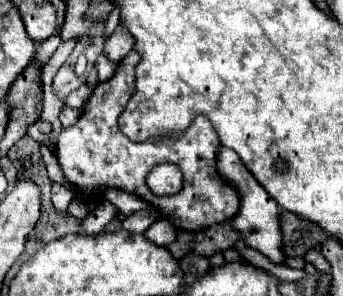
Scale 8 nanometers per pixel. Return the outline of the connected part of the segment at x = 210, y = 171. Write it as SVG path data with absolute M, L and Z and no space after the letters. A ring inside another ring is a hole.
M129 53L125 59L121 59L115 75L109 81L99 83L95 87L77 123L61 131L57 139L55 157L67 181L87 197L95 197L99 189L107 189L107 187L115 187L131 195L137 195L139 199L151 203L177 229L191 231L191 233L205 231L217 223L229 221L239 211L239 195L217 173L215 157L219 151L219 141L207 117L197 117L183 133L183 137L177 141L149 139L145 143L133 143L127 137L123 137L123 133L117 129L117 113L125 109L129 97L135 93L137 63L139 63L137 53ZM161 163L173 163L181 169L183 189L179 193L169 197L155 197L149 191L145 177L153 167Z

